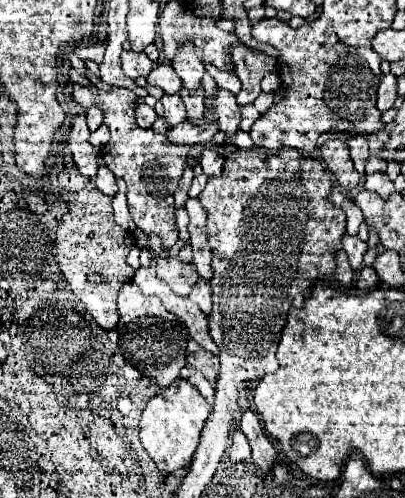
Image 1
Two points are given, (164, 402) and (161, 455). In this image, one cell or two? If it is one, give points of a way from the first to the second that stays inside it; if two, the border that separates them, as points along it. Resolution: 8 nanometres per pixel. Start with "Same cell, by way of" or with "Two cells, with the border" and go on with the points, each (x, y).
Same cell, by way of (161, 429)

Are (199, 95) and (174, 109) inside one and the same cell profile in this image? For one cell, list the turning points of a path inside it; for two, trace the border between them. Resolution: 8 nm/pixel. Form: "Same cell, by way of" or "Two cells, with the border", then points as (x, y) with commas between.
Two cells, with the border (179, 94), (181, 96), (181, 99), (183, 100), (183, 103), (185, 104), (188, 120)

